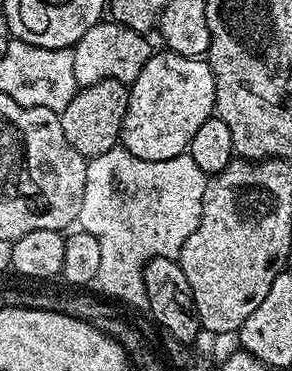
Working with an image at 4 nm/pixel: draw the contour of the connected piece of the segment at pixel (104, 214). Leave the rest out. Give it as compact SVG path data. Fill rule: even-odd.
M117 147L91 158L86 167L86 191L82 195L78 225L83 232L98 239L98 247L102 250L95 288L100 288L99 292L105 298L117 297L136 309L147 310L144 265L155 257L179 258L186 239L190 239L190 235L194 235L200 225L202 199L207 186L208 177L187 151L179 153L174 159L147 161Z

